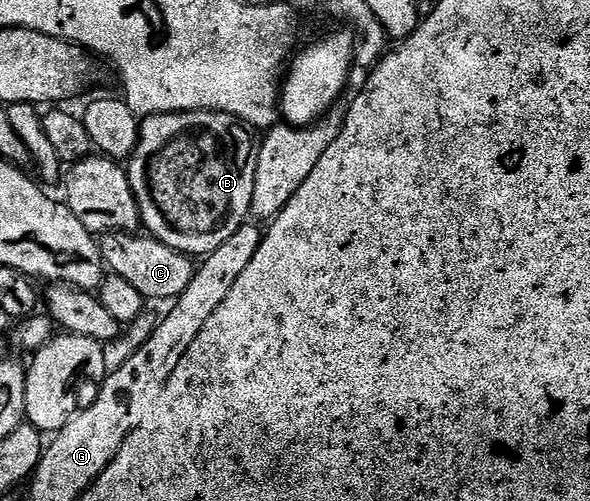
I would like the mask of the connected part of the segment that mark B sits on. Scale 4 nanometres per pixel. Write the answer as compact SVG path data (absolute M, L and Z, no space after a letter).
M172 111L166 115L146 115L140 120L140 125L141 132L137 138L137 144L133 154L127 160L127 174L133 196L137 202L137 208L141 214L141 227L163 245L176 251L182 251L187 256L204 257L210 255L215 249L219 249L219 245L223 245L223 241L227 241L227 237L231 237L231 233L235 233L250 218L251 193L255 193L258 149L255 139L253 143L254 132L234 115L219 113L218 111Z

